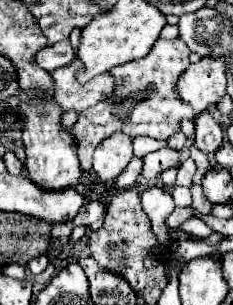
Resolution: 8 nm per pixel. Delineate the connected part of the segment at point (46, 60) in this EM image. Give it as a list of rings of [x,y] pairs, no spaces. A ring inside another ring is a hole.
[[[69,40],[57,42],[57,44],[53,44],[53,46],[45,46],[45,48],[39,50],[39,54],[35,56],[37,64],[39,64],[41,68],[45,68],[47,72],[71,64],[73,58],[75,58],[75,52],[73,52],[73,46],[71,46]]]

